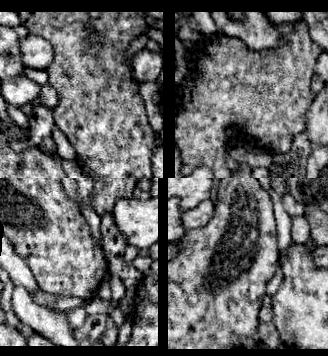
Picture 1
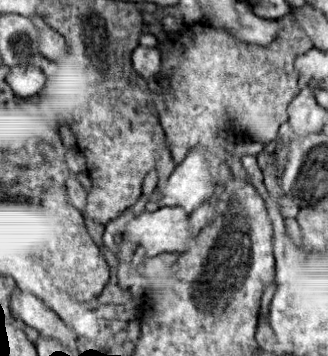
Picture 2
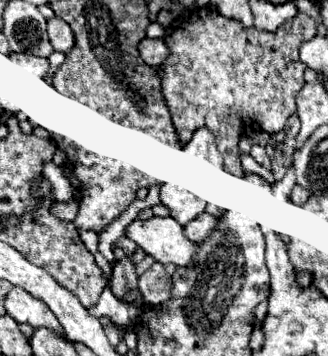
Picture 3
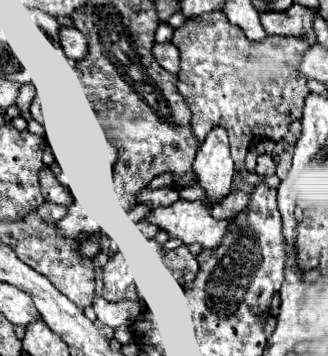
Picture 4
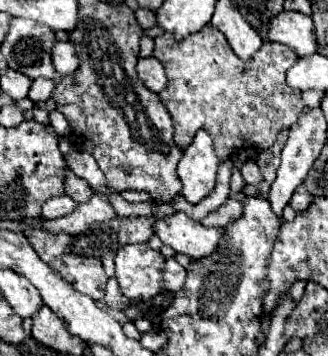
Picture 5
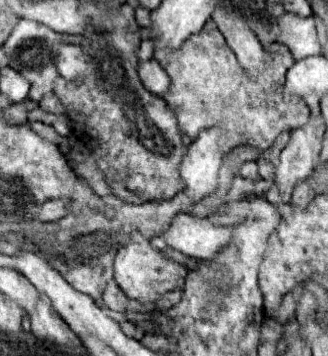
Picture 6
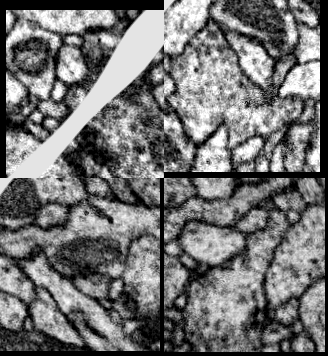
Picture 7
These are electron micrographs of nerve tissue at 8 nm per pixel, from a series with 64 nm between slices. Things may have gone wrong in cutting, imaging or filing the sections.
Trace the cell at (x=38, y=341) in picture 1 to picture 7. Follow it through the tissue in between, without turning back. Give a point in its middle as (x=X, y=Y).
(x=45, y=312)

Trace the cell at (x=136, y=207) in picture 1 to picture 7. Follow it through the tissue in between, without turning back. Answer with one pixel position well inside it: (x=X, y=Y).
(x=215, y=246)

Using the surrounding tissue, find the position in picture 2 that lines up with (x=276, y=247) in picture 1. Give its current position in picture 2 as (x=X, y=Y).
(x=270, y=252)

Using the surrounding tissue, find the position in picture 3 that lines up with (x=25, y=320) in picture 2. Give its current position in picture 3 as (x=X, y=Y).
(x=21, y=319)

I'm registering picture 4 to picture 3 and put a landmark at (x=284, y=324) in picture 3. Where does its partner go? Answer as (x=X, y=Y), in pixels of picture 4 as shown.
(x=296, y=313)

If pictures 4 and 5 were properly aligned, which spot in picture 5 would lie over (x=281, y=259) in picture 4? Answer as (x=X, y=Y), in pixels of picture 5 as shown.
(x=272, y=265)

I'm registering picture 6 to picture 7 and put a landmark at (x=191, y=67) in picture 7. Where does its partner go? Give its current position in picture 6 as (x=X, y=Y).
(x=188, y=64)

